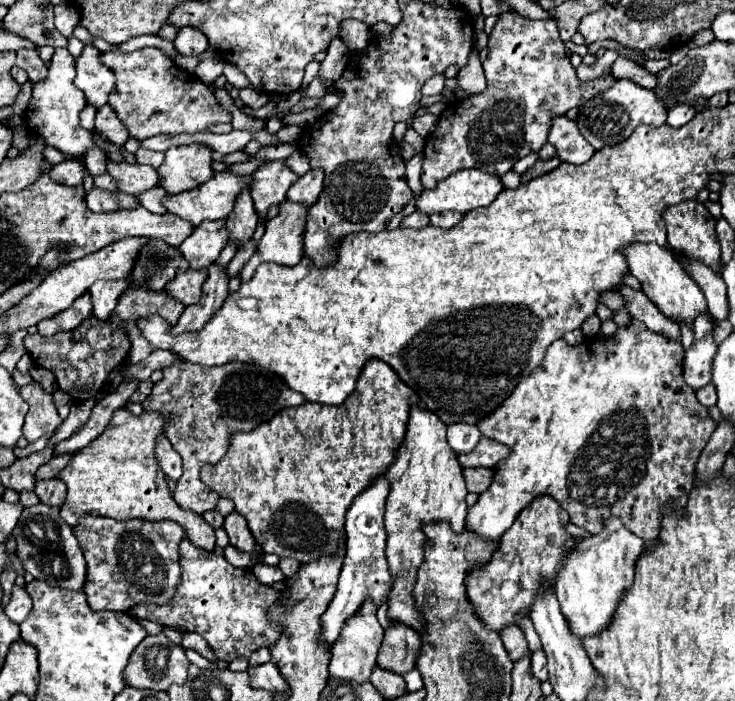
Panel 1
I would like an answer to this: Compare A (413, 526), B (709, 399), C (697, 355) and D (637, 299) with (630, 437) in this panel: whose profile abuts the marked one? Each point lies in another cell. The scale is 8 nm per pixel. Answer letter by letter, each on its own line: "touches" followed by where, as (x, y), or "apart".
A: touches (466, 517)
B: touches (699, 401)
C: touches (682, 373)
D: touches (654, 331)

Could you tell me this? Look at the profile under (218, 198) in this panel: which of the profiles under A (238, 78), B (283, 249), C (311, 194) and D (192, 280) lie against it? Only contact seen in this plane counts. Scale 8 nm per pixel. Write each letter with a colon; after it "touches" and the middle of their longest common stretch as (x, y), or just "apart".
A: apart
B: apart
C: apart
D: apart

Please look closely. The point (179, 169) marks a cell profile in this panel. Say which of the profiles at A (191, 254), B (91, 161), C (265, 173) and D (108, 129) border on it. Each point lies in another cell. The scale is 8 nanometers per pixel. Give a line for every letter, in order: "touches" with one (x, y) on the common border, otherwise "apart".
A: apart
B: apart
C: apart
D: apart

